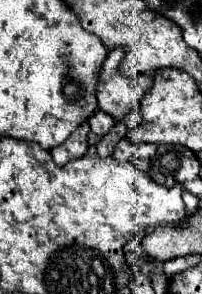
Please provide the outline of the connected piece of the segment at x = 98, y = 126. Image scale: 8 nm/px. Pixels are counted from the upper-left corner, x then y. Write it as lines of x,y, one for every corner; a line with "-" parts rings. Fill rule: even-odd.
97,110
97,112
89,118
91,132
89,132
89,136
87,136
87,144
89,144
89,146
95,146
95,144
109,132
109,128
111,128
113,124
115,124
115,120
113,120
109,114

